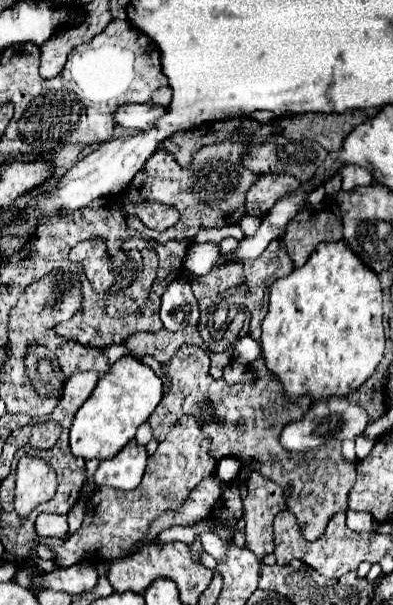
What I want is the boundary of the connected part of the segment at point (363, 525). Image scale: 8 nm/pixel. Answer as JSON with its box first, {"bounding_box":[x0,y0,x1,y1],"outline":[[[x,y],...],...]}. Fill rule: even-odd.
{"bounding_box":[346,510,372,532],"outline":[[[348,510],[346,526],[354,532],[372,530],[372,516],[366,514],[366,512],[354,512],[354,510]]]}

